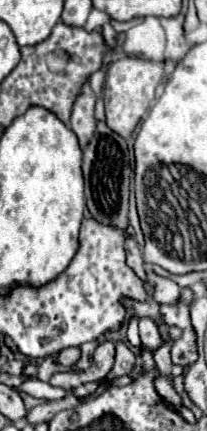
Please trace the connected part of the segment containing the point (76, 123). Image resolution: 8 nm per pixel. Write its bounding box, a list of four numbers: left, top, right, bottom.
[69,83,95,149]

